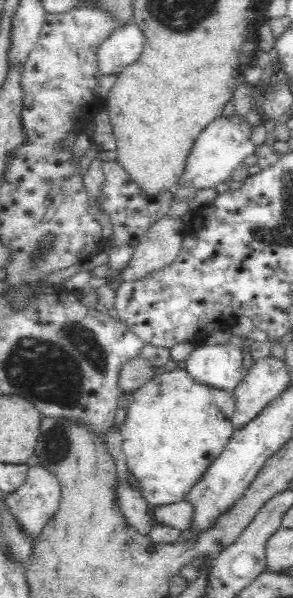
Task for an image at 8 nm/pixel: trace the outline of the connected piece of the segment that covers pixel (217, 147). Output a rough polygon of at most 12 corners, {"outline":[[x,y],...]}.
{"outline":[[236,115],[196,136],[178,188],[215,188],[257,146]]}

